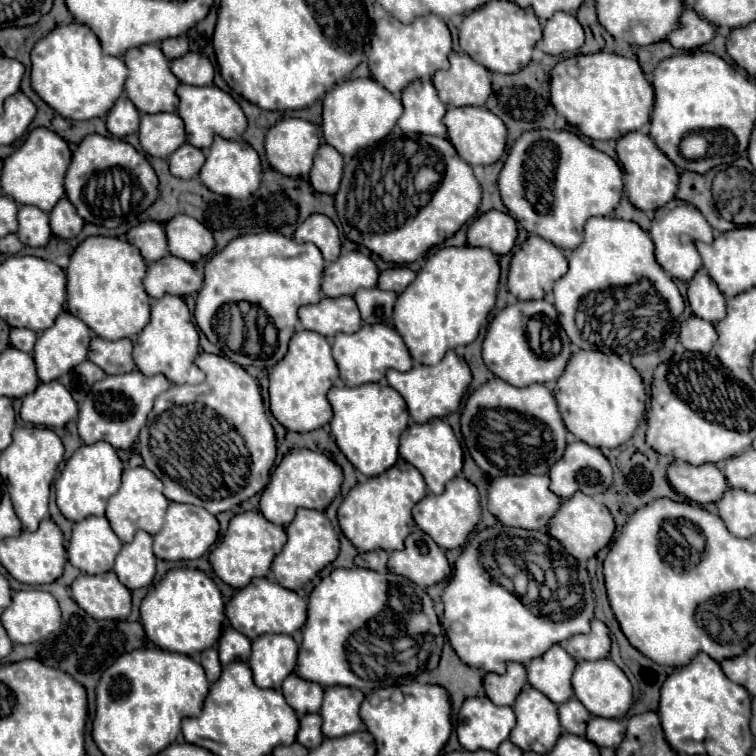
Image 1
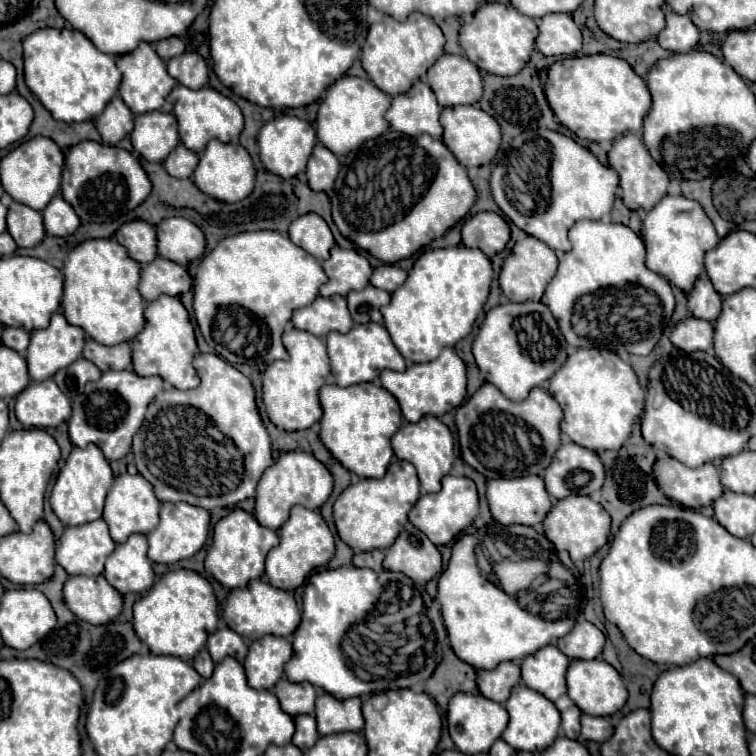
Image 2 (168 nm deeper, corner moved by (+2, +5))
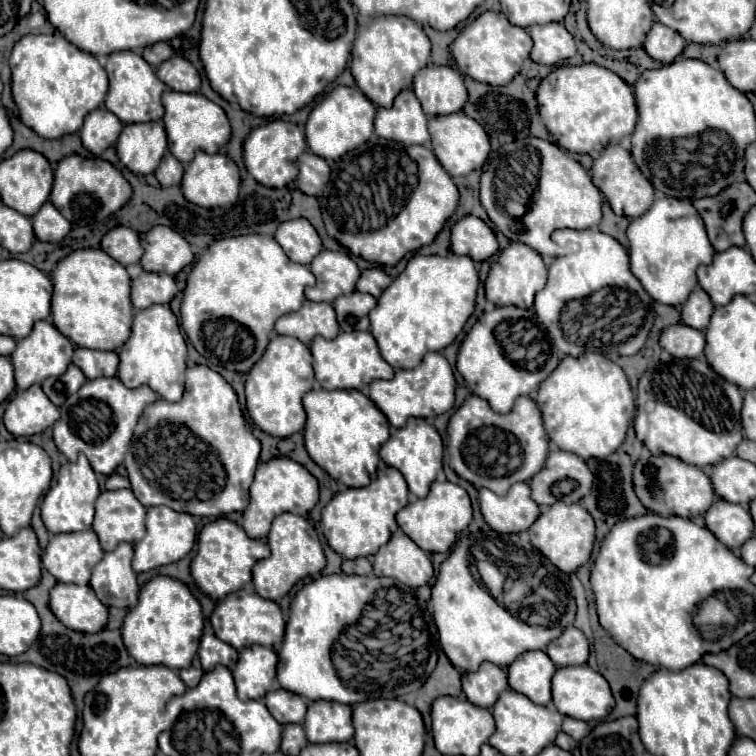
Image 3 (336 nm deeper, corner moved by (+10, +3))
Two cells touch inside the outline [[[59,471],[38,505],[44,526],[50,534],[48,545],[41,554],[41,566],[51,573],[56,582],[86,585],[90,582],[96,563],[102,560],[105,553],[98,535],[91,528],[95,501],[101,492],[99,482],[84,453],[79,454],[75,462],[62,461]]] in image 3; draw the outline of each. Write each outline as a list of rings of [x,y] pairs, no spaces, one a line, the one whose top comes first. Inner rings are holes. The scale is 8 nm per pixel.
[[[84,453],[79,454],[75,462],[70,462],[69,460],[62,461],[59,471],[56,479],[54,479],[54,483],[48,488],[48,492],[43,494],[38,505],[41,509],[41,518],[44,526],[48,529],[50,535],[86,531],[86,529],[90,529],[92,526],[95,514],[95,501],[101,492],[98,488],[97,474],[90,466],[90,461],[88,461],[88,457]]]
[[[92,528],[51,534],[41,554],[41,566],[51,573],[56,582],[86,585],[104,553],[98,535]]]

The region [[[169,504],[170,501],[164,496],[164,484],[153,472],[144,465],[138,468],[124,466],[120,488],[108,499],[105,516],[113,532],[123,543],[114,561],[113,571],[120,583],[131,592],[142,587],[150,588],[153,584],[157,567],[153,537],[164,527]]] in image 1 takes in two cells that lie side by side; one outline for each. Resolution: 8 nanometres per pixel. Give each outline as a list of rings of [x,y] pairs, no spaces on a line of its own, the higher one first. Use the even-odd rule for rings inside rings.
[[[144,465],[138,468],[124,466],[121,474],[121,485],[119,490],[108,499],[105,516],[109,520],[116,536],[122,543],[132,542],[133,536],[140,530],[155,536],[164,527],[164,521],[170,501],[164,496],[164,484],[153,472]]]
[[[140,530],[133,536],[132,542],[123,543],[114,561],[113,571],[120,583],[131,592],[142,587],[150,588],[156,572],[156,561],[152,535]]]

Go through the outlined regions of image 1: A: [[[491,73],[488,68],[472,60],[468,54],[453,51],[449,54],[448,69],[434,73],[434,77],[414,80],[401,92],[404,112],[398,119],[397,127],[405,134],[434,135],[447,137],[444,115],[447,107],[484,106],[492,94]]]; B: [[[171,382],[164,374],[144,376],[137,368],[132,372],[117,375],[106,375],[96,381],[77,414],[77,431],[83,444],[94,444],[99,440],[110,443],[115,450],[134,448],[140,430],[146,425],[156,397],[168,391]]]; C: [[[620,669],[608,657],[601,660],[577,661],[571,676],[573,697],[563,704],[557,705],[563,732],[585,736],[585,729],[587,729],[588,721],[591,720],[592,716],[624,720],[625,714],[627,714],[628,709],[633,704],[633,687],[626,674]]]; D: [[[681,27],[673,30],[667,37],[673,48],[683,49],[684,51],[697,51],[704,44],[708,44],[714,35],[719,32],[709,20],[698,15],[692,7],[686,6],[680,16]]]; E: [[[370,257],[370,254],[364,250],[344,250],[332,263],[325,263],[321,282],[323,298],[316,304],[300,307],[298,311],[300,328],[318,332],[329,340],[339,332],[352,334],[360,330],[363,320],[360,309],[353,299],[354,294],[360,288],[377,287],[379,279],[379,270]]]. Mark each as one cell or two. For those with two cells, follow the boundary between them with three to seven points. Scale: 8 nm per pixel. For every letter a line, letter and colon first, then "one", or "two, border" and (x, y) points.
A: two, border (430, 78), (436, 90), (436, 95), (447, 106)
B: one
C: two, border (573, 697), (583, 705), (592, 715)
D: one
E: two, border (323, 297), (338, 297), (340, 295), (350, 295), (352, 297)

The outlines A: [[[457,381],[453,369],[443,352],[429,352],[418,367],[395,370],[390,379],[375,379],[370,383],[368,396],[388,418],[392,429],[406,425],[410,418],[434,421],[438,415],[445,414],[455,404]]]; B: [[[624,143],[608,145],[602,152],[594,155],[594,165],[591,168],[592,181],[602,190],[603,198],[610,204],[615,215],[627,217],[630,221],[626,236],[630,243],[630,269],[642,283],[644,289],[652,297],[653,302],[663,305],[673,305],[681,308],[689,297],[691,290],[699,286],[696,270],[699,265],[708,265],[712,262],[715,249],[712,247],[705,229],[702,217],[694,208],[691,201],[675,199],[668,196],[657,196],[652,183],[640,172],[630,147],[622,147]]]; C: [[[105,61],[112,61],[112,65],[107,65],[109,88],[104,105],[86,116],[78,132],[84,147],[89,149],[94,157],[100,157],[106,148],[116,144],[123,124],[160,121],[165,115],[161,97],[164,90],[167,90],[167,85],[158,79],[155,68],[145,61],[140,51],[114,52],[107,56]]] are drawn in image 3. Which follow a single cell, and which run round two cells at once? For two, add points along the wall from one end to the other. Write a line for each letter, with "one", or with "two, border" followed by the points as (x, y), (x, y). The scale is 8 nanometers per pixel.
A: one
B: two, border (656, 195), (651, 205), (630, 221)
C: two, border (103, 105), (113, 113), (123, 123)

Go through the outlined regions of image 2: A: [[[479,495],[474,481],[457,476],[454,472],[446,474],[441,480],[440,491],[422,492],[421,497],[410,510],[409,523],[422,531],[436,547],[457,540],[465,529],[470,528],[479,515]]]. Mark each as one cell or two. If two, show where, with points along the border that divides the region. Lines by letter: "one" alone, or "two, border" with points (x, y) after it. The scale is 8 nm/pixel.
A: one

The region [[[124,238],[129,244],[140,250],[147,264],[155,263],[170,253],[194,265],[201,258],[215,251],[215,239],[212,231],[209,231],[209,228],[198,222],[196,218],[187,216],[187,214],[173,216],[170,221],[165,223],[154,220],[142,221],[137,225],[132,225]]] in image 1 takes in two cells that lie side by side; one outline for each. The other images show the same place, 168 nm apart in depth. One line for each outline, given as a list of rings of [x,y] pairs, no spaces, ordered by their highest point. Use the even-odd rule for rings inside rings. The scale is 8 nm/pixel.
[[[178,214],[163,225],[170,254],[194,265],[215,251],[212,231],[196,218],[187,214]]]
[[[146,220],[132,225],[124,238],[140,250],[147,264],[155,263],[169,254],[165,228],[161,222]]]

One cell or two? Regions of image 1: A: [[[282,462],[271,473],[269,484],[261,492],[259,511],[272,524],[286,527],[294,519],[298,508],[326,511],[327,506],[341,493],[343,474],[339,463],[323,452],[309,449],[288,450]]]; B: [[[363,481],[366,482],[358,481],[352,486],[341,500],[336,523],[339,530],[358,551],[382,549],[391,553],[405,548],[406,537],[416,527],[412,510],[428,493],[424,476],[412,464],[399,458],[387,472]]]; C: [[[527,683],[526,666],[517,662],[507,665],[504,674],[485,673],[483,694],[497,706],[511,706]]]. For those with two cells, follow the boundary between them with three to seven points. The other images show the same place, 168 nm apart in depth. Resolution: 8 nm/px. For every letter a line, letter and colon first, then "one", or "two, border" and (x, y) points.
A: one
B: one
C: one

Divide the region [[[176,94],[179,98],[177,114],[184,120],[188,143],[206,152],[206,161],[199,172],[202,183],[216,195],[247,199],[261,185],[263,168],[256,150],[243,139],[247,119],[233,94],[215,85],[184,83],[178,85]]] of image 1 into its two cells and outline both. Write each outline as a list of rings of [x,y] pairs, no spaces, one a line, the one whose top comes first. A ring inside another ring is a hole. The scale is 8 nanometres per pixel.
[[[180,83],[176,94],[179,98],[177,114],[184,120],[189,144],[206,152],[212,147],[217,135],[227,140],[243,139],[244,131],[247,129],[247,119],[232,93],[224,92],[215,85],[191,86]]]
[[[217,135],[213,140],[212,147],[205,153],[206,161],[199,172],[199,178],[209,191],[216,195],[228,196],[233,199],[247,199],[261,185],[263,168],[256,150],[241,140],[227,140]]]

